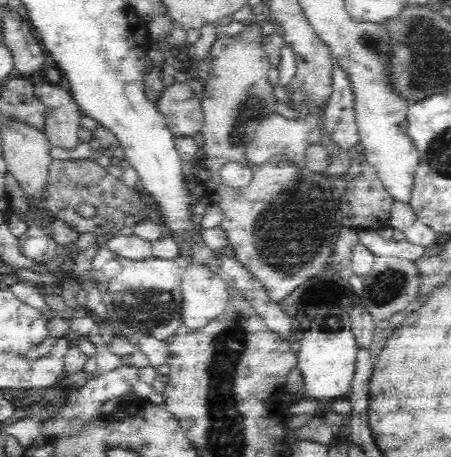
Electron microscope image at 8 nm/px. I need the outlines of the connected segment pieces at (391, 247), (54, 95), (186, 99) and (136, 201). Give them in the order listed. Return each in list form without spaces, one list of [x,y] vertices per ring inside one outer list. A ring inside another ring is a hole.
[[[356,227],[359,243],[363,244],[374,257],[402,258],[415,263],[418,258],[426,257],[425,248],[404,241],[395,241],[388,233]]]
[[[37,79],[35,97],[46,109],[43,132],[51,147],[72,150],[79,142],[78,129],[82,114],[65,85]]]
[[[180,78],[166,87],[155,105],[175,137],[192,137],[201,131],[204,118],[201,101],[191,92],[187,80]]]
[[[88,159],[51,160],[49,166],[50,185],[44,188],[44,207],[52,215],[52,221],[64,221],[78,234],[94,232],[96,236],[110,237],[118,230],[133,227],[135,224],[147,221],[160,221],[157,210],[152,202],[142,194],[139,187],[128,187],[120,178],[116,178],[104,167]],[[85,202],[95,208],[94,216],[81,217],[77,206]]]

